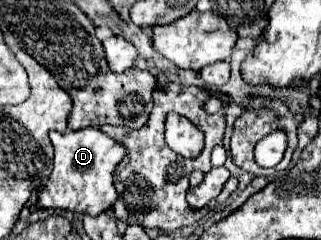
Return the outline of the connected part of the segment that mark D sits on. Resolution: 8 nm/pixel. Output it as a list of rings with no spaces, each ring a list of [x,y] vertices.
[[[98,128],[68,130],[64,134],[50,132],[54,146],[54,168],[46,186],[38,192],[42,208],[60,208],[76,214],[102,214],[118,198],[114,188],[114,170],[126,158],[126,146],[110,138]]]

